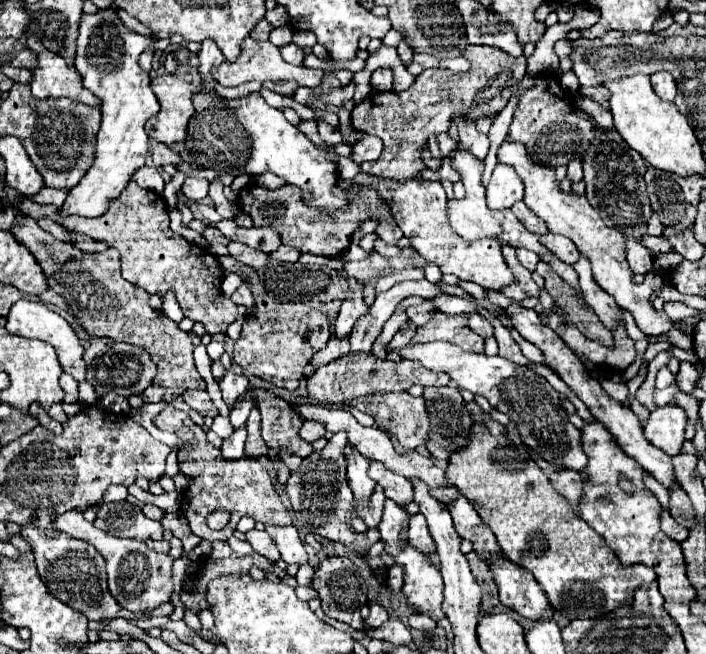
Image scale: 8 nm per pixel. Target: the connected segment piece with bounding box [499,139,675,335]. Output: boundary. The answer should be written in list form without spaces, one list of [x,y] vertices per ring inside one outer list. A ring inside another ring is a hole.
[[[505,139],[499,147],[499,161],[515,167],[517,175],[525,183],[525,197],[523,197],[525,205],[529,205],[529,209],[547,223],[549,231],[569,237],[577,245],[579,253],[591,261],[593,277],[601,285],[601,289],[605,289],[609,295],[613,295],[613,299],[617,301],[619,307],[633,313],[635,323],[639,325],[639,329],[645,335],[661,335],[675,327],[673,319],[669,319],[665,315],[665,311],[661,311],[661,313],[655,311],[649,301],[649,295],[653,293],[653,289],[659,289],[663,285],[663,277],[659,273],[653,273],[651,277],[645,277],[643,283],[633,283],[633,271],[629,269],[627,259],[625,259],[625,239],[623,239],[621,231],[609,229],[603,223],[601,215],[597,211],[593,211],[593,207],[585,199],[585,195],[575,195],[571,191],[563,193],[559,189],[559,183],[555,181],[555,169],[553,167],[537,167],[529,159],[529,153],[525,151],[525,147],[521,147],[521,143],[509,143],[509,139]]]

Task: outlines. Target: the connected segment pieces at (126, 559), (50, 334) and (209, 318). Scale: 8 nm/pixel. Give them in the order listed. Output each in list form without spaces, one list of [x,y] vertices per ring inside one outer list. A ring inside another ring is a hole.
[[[67,511],[55,519],[55,529],[65,531],[71,537],[77,537],[81,541],[91,543],[105,559],[107,563],[107,575],[109,575],[109,591],[119,601],[121,607],[129,611],[151,611],[163,603],[169,601],[173,583],[171,583],[171,555],[161,555],[149,549],[145,543],[119,539],[113,535],[107,535],[101,529],[95,529],[93,523],[87,523],[83,519],[81,511]]]
[[[19,299],[17,303],[13,303],[11,311],[9,311],[9,317],[7,317],[7,323],[5,323],[5,329],[13,335],[21,335],[21,337],[31,337],[31,339],[41,339],[41,341],[47,341],[55,347],[57,351],[57,357],[59,357],[59,363],[63,367],[65,373],[69,373],[71,377],[75,377],[77,381],[83,381],[85,379],[85,361],[83,361],[83,345],[77,337],[77,333],[71,329],[71,325],[61,317],[57,315],[55,311],[47,309],[41,301],[27,301],[27,299]]]
[[[133,179],[127,183],[123,193],[109,205],[109,209],[95,219],[83,219],[81,215],[63,217],[57,209],[51,209],[49,219],[63,225],[69,231],[83,233],[97,241],[105,241],[107,247],[115,247],[121,253],[121,271],[123,277],[131,283],[137,283],[147,293],[165,295],[167,289],[173,289],[185,317],[205,325],[207,333],[225,333],[229,323],[237,315],[245,315],[245,307],[227,301],[221,295],[223,271],[209,253],[209,249],[191,245],[183,237],[175,235],[169,229],[169,213],[161,195],[141,189]]]

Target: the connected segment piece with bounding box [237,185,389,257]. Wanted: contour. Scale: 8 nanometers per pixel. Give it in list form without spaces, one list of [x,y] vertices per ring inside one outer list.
[[[247,185],[237,197],[241,211],[253,219],[255,227],[269,227],[269,229],[277,231],[283,245],[295,247],[305,253],[327,255],[327,257],[339,255],[341,251],[345,251],[349,247],[347,239],[351,239],[353,231],[363,223],[363,219],[369,219],[369,217],[375,217],[377,221],[387,219],[389,209],[381,201],[377,191],[371,187],[365,187],[357,195],[351,195],[349,201],[351,201],[349,211],[335,211],[331,215],[325,215],[321,211],[311,211],[311,207],[305,207],[305,203],[301,203],[301,191],[297,191],[297,187],[283,185],[277,191],[269,191],[269,189],[257,187],[257,185]]]

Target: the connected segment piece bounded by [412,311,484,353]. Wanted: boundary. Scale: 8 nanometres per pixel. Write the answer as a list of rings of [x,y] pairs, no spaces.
[[[437,311],[427,325],[416,328],[412,343],[427,342],[428,339],[441,339],[469,352],[484,352],[484,339],[467,327],[467,315],[445,315]]]

